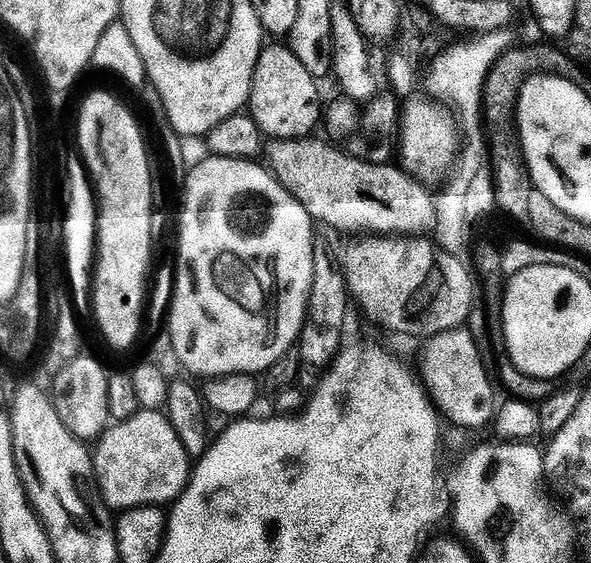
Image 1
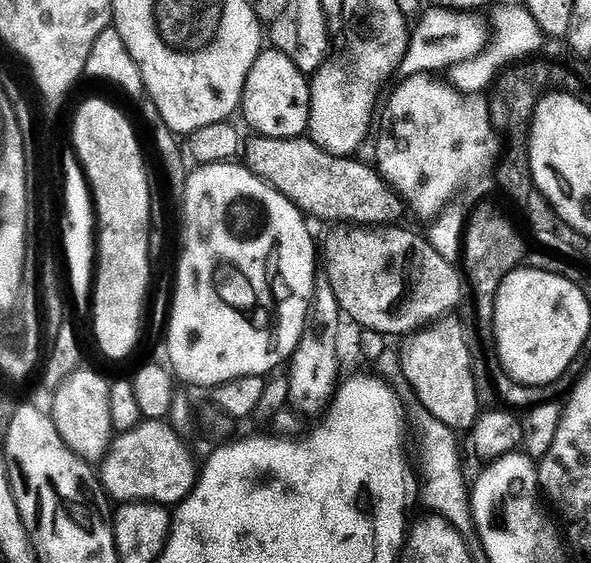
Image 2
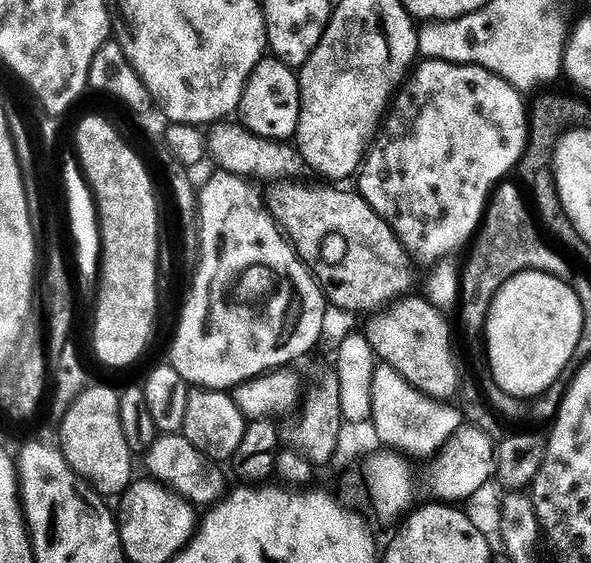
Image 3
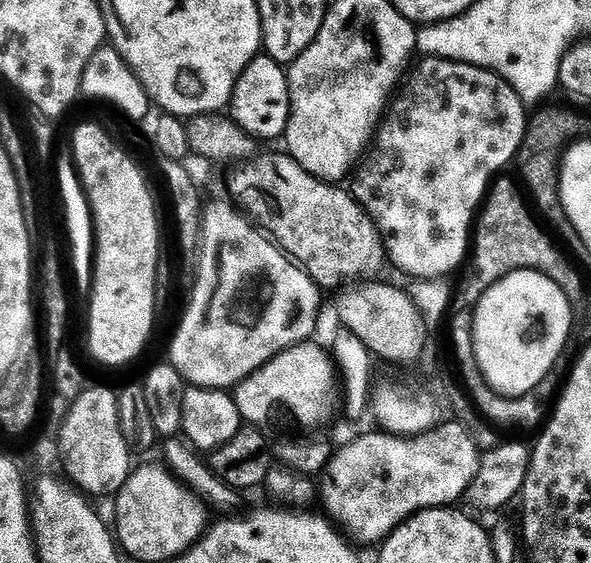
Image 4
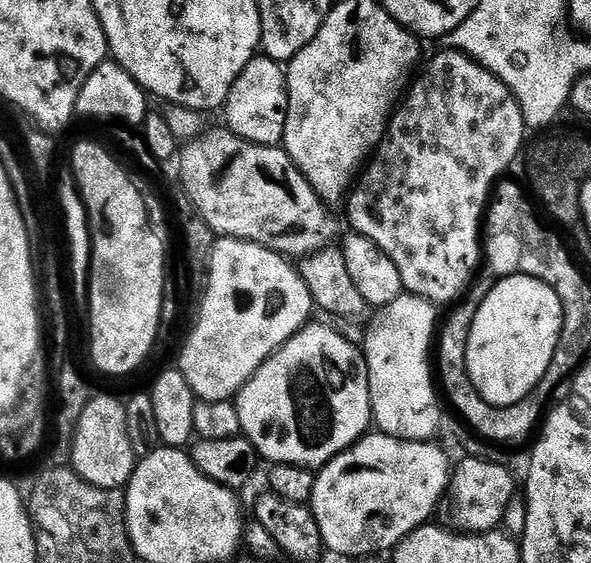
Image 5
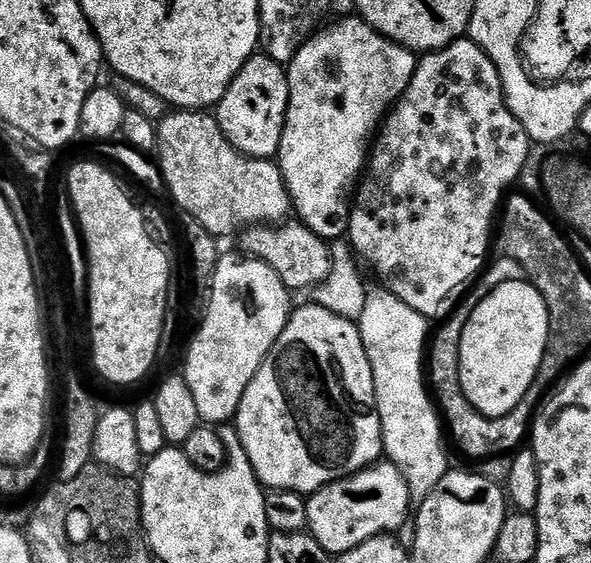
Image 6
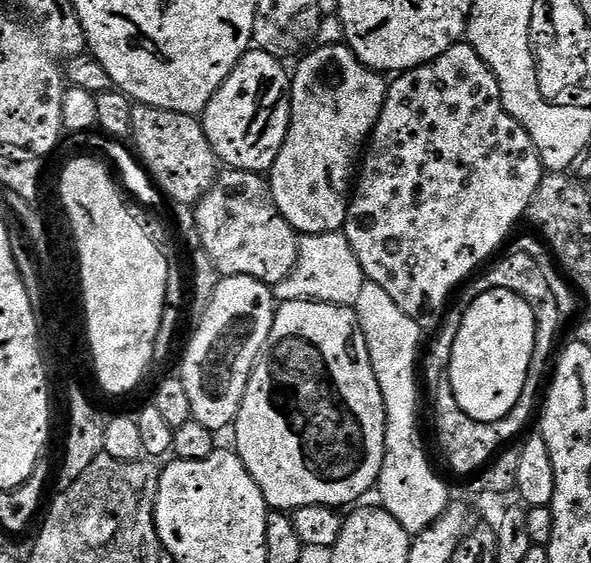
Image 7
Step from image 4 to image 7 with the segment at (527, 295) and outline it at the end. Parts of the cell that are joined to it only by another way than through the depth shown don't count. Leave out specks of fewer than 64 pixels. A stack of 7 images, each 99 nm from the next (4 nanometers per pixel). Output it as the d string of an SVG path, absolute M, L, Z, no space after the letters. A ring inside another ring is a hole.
M505 288L482 294L465 311L464 321L450 350L460 348L464 382L472 382L472 378L478 380L478 402L464 402L463 405L467 415L498 414L504 402L519 402L532 372L532 360L536 357L535 307L517 292Z

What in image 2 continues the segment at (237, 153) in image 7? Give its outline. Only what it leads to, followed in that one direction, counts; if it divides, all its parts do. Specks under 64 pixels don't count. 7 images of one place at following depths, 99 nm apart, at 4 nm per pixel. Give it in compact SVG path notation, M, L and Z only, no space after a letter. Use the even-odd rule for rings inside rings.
M269 47L261 51L254 62L250 74L246 78L242 116L257 136L270 138L294 138L307 133L310 122L310 90L309 77L286 58L278 49Z

